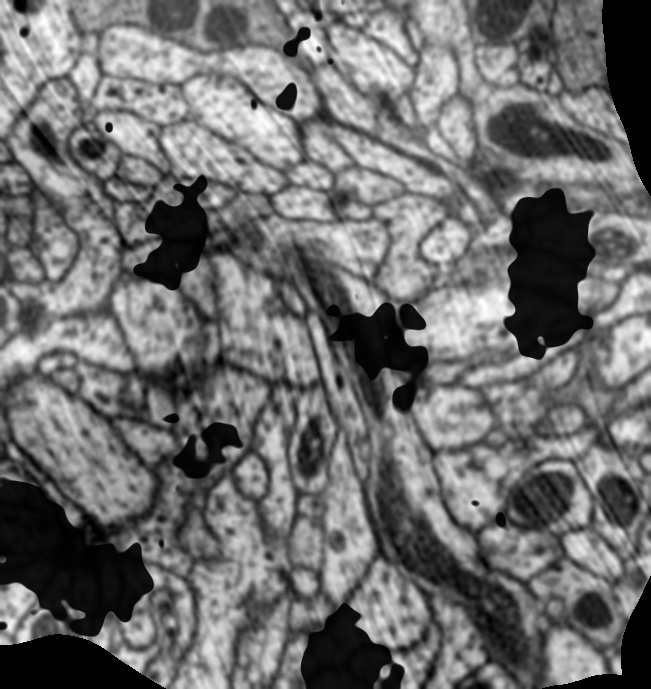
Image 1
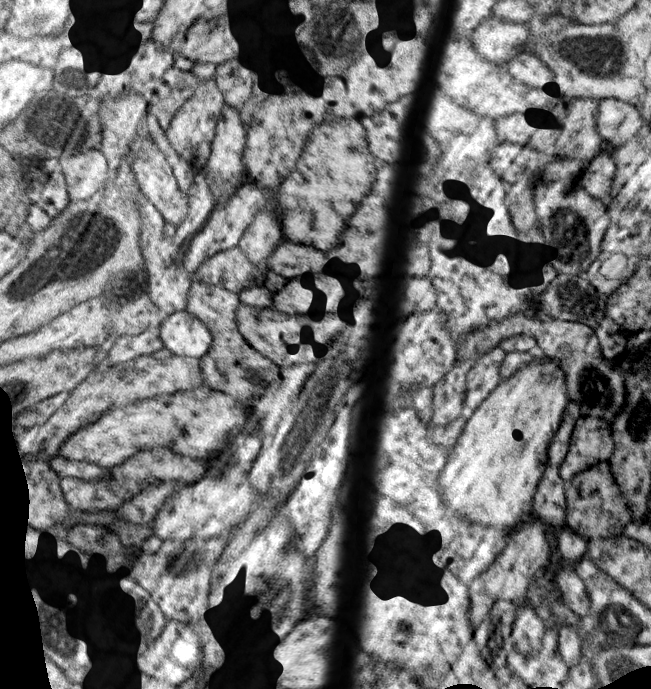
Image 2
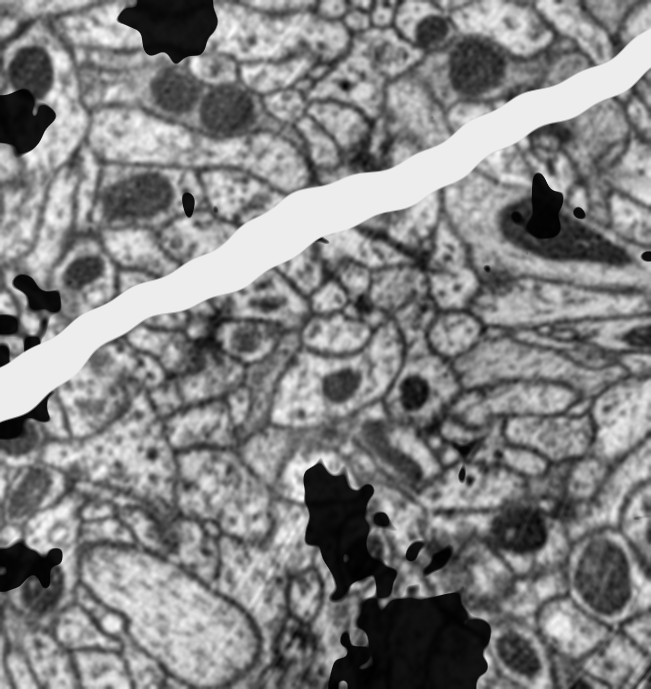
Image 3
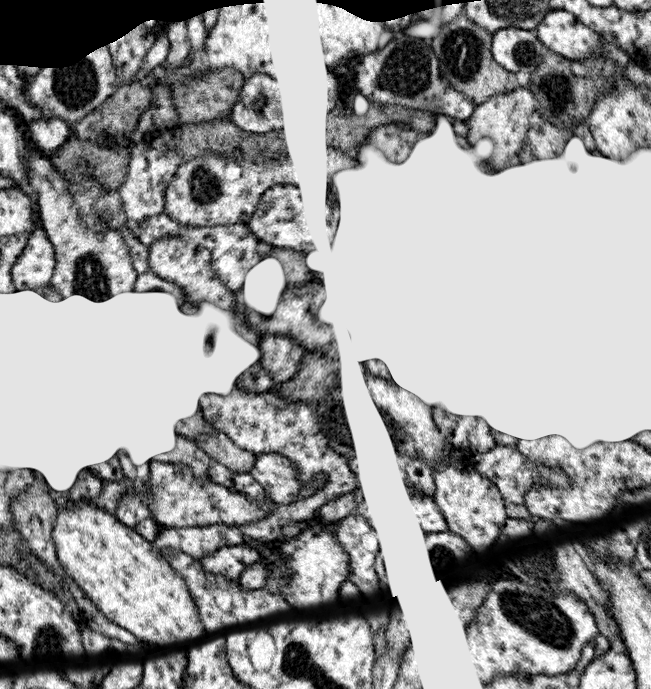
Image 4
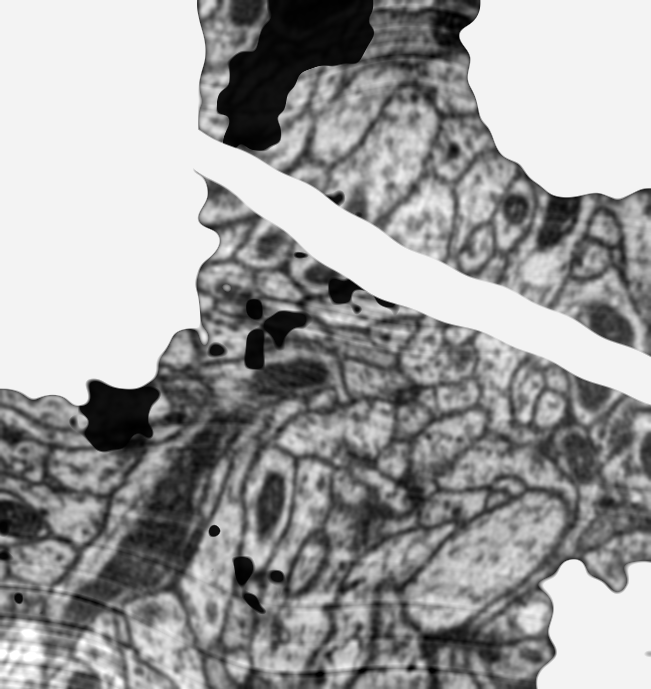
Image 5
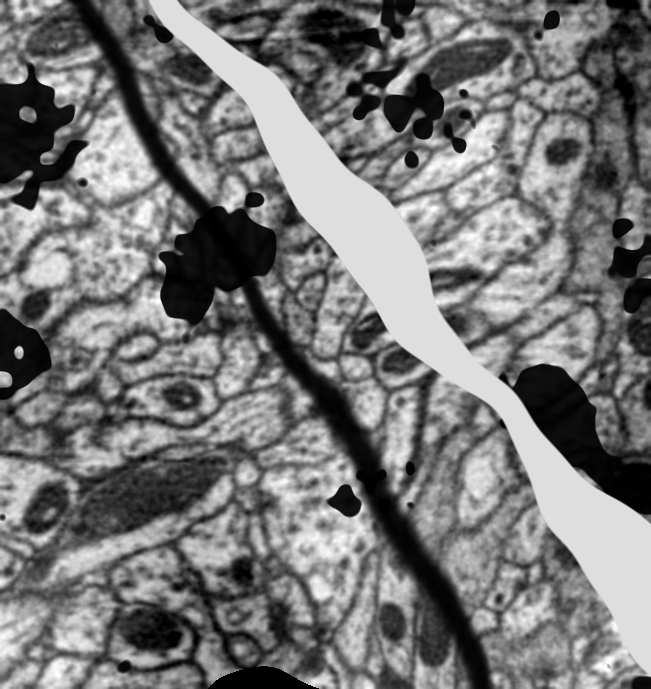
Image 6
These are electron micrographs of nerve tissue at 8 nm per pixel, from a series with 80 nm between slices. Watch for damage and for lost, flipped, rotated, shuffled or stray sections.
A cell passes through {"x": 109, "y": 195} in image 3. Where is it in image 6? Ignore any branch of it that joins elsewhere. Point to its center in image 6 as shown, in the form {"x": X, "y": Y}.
{"x": 487, "y": 184}

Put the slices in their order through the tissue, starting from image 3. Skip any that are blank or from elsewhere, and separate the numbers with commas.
3, 2, 1, 5, 6, 4

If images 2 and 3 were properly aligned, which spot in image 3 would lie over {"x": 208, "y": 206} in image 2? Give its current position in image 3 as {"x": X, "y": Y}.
{"x": 386, "y": 226}

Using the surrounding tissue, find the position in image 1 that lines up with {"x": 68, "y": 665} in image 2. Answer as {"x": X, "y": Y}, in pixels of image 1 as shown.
{"x": 621, "y": 536}

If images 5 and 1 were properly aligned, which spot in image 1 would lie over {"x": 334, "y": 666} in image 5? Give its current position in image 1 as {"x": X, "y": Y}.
{"x": 207, "y": 544}

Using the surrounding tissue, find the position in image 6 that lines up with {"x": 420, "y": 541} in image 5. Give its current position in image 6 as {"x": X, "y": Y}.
{"x": 155, "y": 210}

